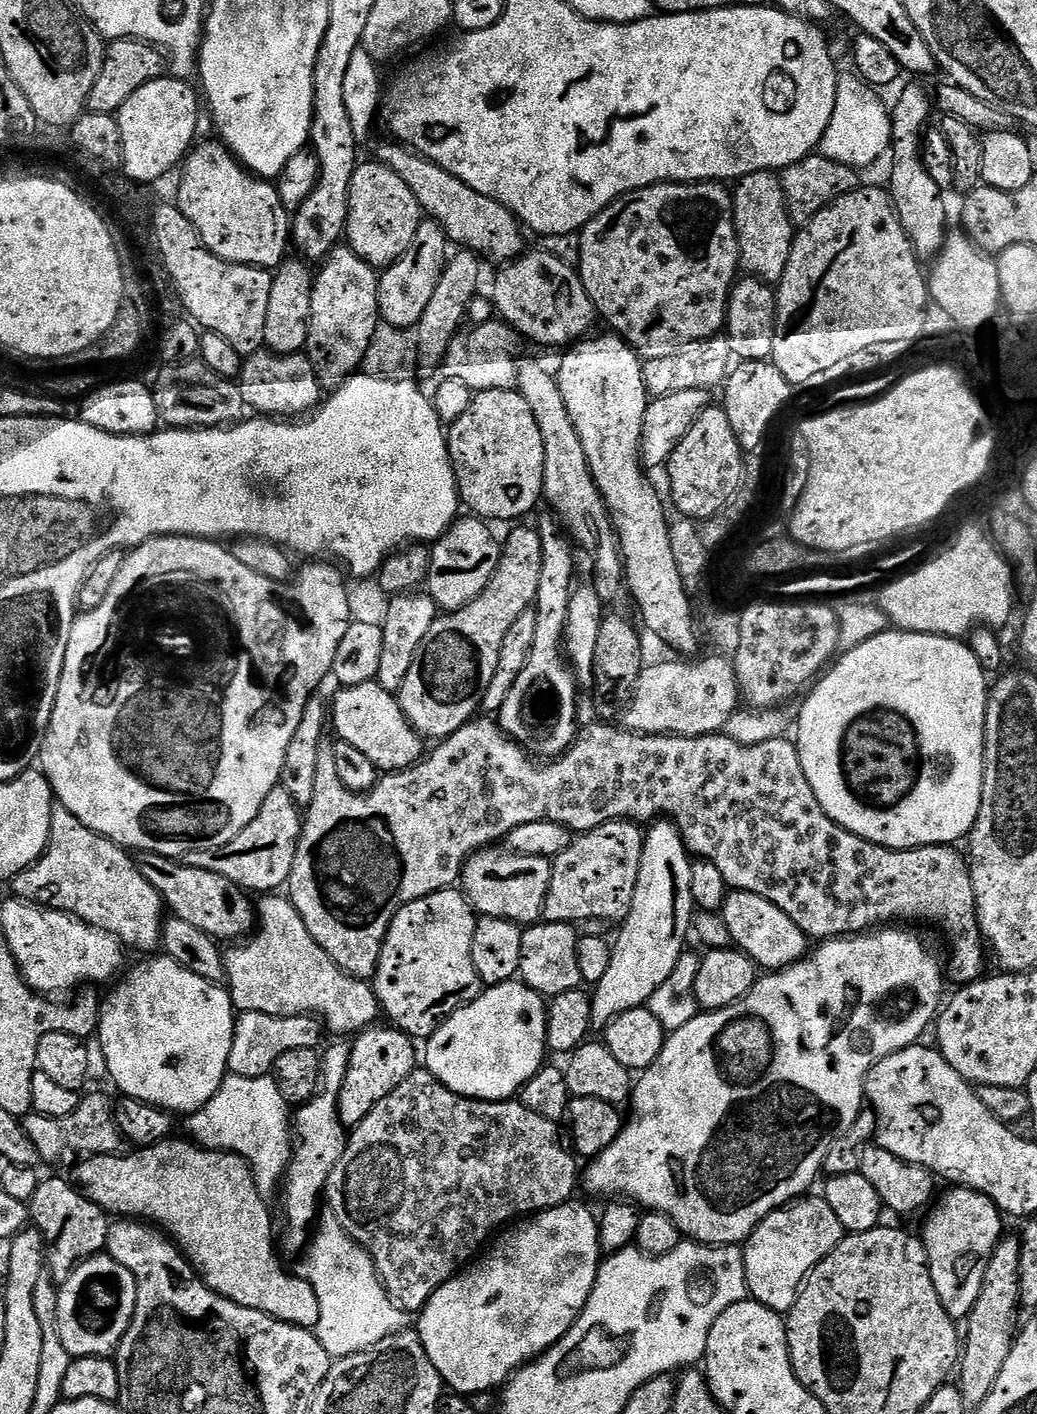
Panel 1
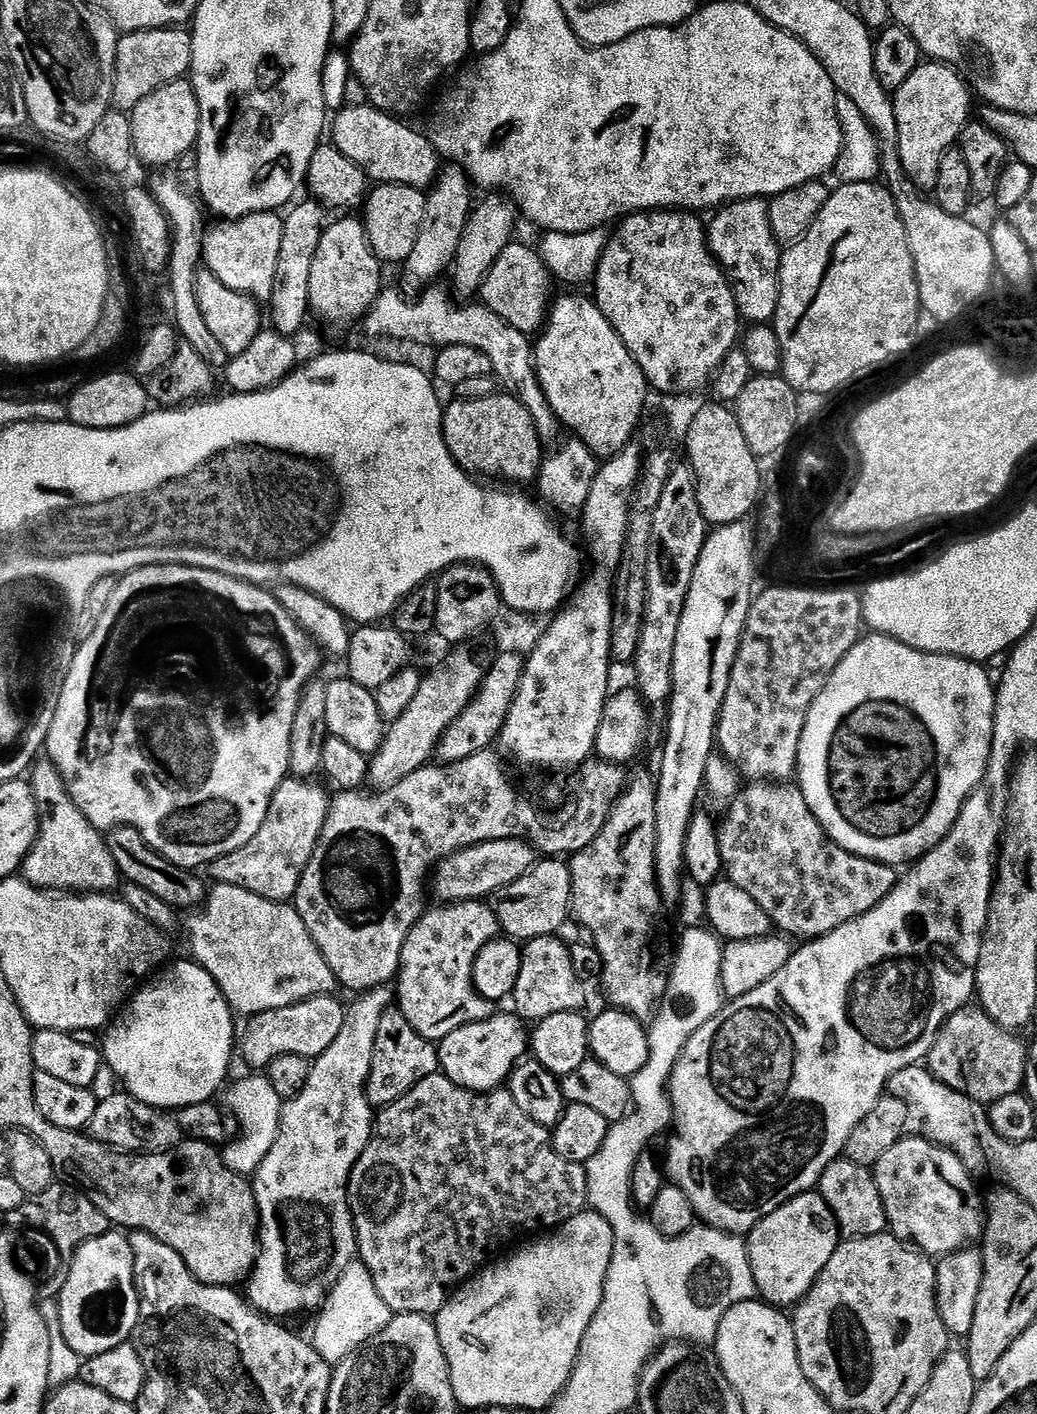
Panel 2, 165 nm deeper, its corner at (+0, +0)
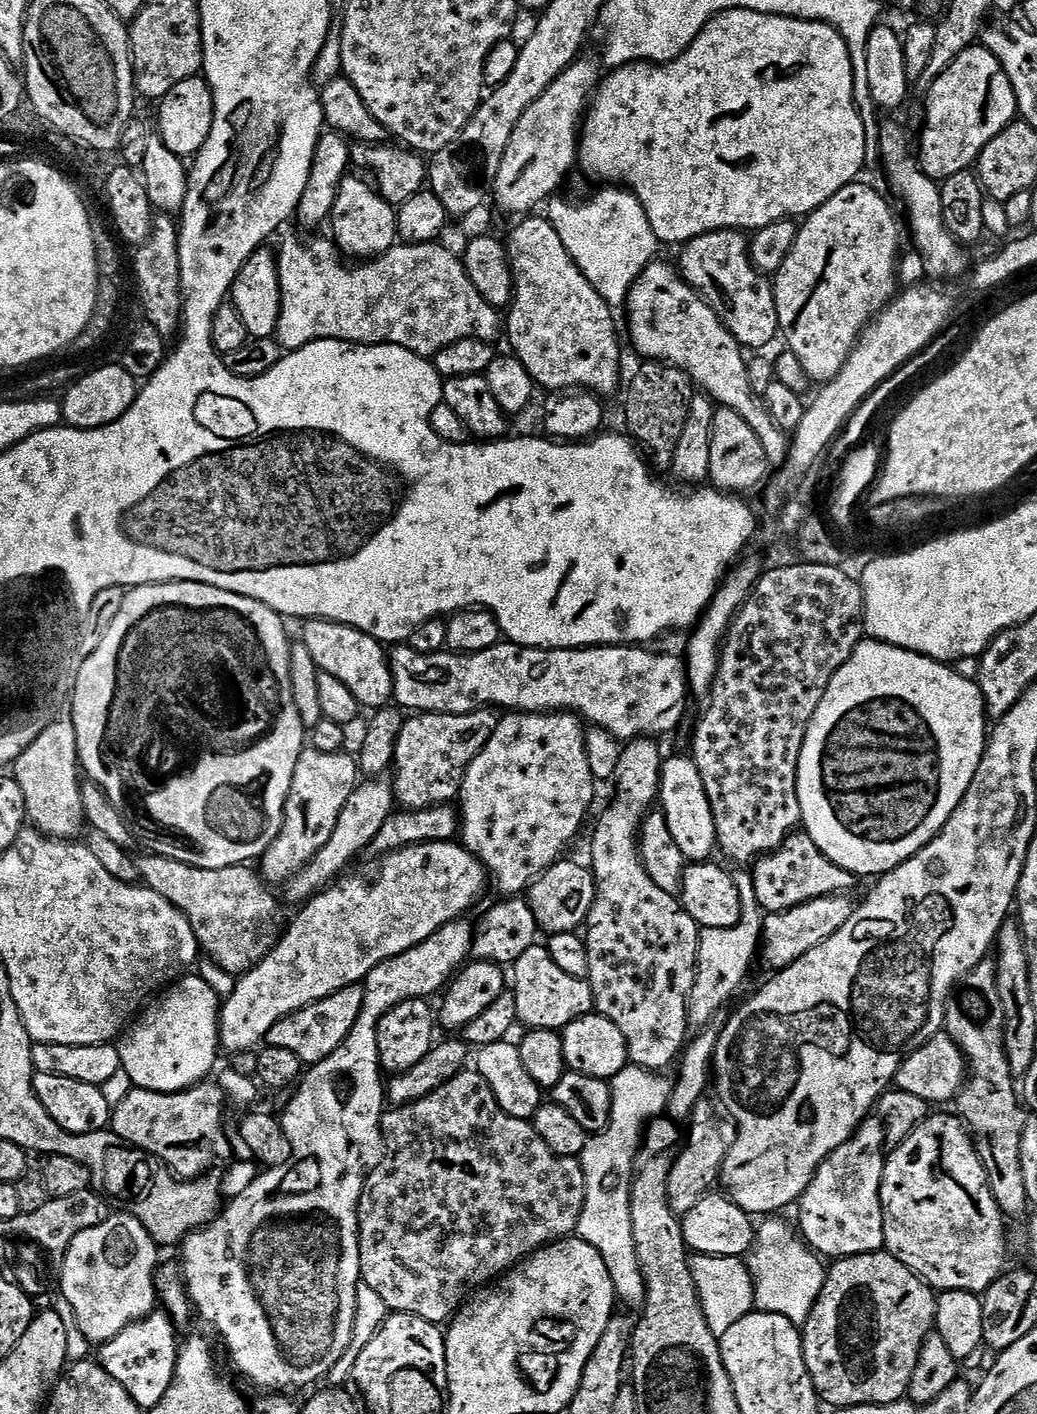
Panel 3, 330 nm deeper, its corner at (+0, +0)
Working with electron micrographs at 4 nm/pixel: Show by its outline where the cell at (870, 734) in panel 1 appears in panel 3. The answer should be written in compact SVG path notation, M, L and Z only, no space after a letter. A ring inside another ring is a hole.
M865 638L854 650L854 654L845 664L834 674L834 678L830 682L830 686L826 686L826 694L822 694L822 702L818 702L818 710L814 710L814 718L810 722L810 726L806 730L806 738L802 742L802 754L798 758L798 778L796 779L796 789L798 790L798 802L800 803L800 819L802 821L803 831L808 833L808 837L814 842L814 846L822 853L830 863L838 865L842 870L852 873L857 878L863 876L872 876L871 878L879 878L886 872L892 872L899 864L906 862L916 852L921 852L935 836L940 833L942 826L946 826L946 822L950 818L950 814L954 814L954 810L962 802L962 798L966 794L966 790L970 786L970 782L974 782L974 774L978 770L980 760L984 757L984 745L986 743L986 728L984 732L984 720L986 721L986 713L984 711L984 699L980 694L980 688L976 685L975 679L959 676L955 672L955 667L949 666L947 663L939 660L932 660L929 656L920 656L916 652L907 652L904 648L896 648L893 644L884 644L880 640Z

